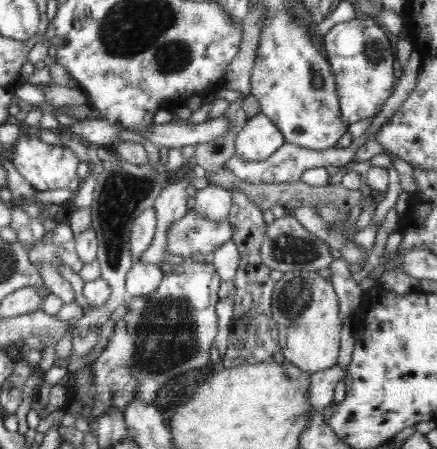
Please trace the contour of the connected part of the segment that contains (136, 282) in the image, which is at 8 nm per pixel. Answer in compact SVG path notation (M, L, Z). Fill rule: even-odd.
M138 261L128 271L125 288L133 297L143 296L155 292L164 278L158 265Z

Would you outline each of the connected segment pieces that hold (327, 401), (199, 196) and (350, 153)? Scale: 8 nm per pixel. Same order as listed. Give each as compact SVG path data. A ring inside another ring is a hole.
M337 364L330 368L319 370L310 376L310 390L308 401L318 411L330 406L334 400L333 390L340 380L346 378L347 368L341 368Z
M210 184L207 188L196 192L192 199L192 208L201 218L220 222L229 216L233 206L232 197L230 190Z
M362 133L360 138L356 142L349 144L348 148L332 148L324 151L314 151L298 146L298 144L290 144L285 142L274 152L269 158L262 161L246 161L242 157L235 155L230 158L226 165L222 166L222 169L228 174L232 174L235 178L240 178L247 183L256 186L259 183L284 183L284 182L298 182L301 181L301 176L304 171L312 168L329 166L344 167L355 158L355 153L358 148L361 148L363 144L366 144L369 136L366 133Z

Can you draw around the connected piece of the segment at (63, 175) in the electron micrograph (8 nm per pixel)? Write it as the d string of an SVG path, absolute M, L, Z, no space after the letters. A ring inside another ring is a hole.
M35 135L20 136L9 158L20 175L37 191L67 189L77 176L77 167L81 162L71 149L48 144Z

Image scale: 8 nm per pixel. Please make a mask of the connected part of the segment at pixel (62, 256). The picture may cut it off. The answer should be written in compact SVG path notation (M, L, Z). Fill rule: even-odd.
M57 224L53 233L46 232L42 240L28 246L28 257L38 270L42 263L48 263L56 268L60 265L68 265L79 274L85 263L78 257L75 236L68 224Z

